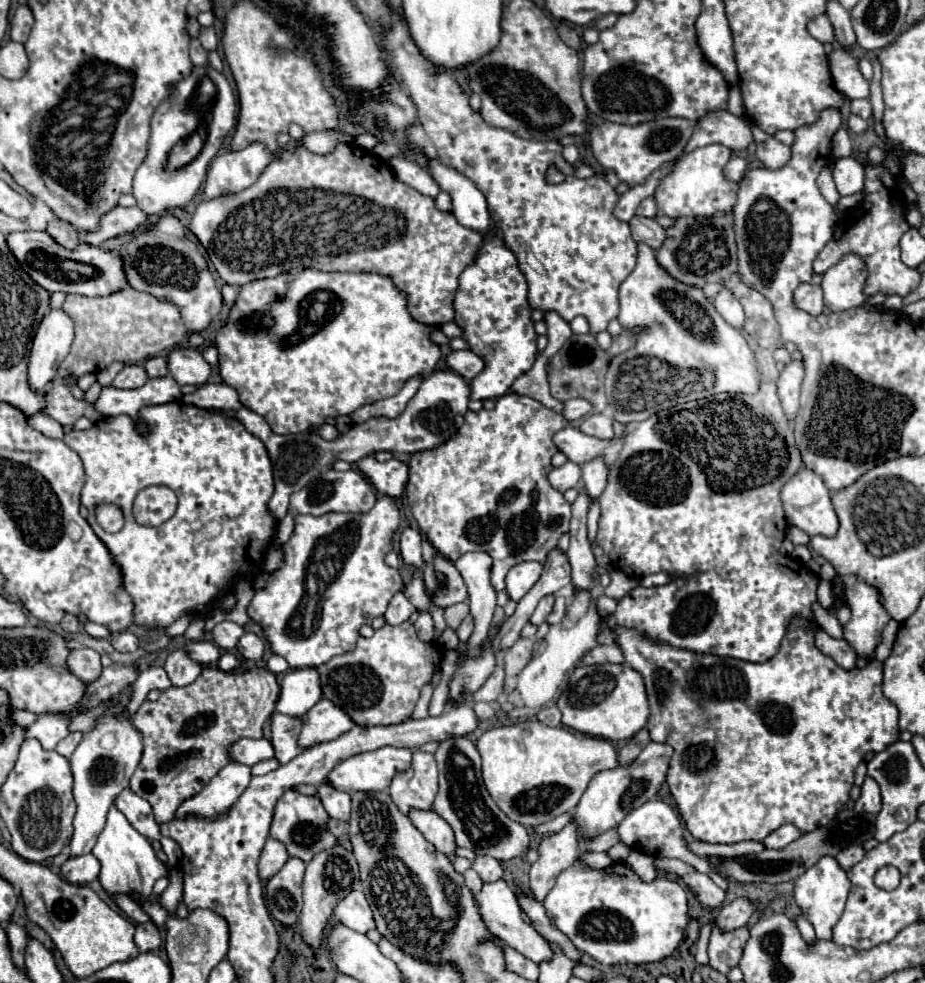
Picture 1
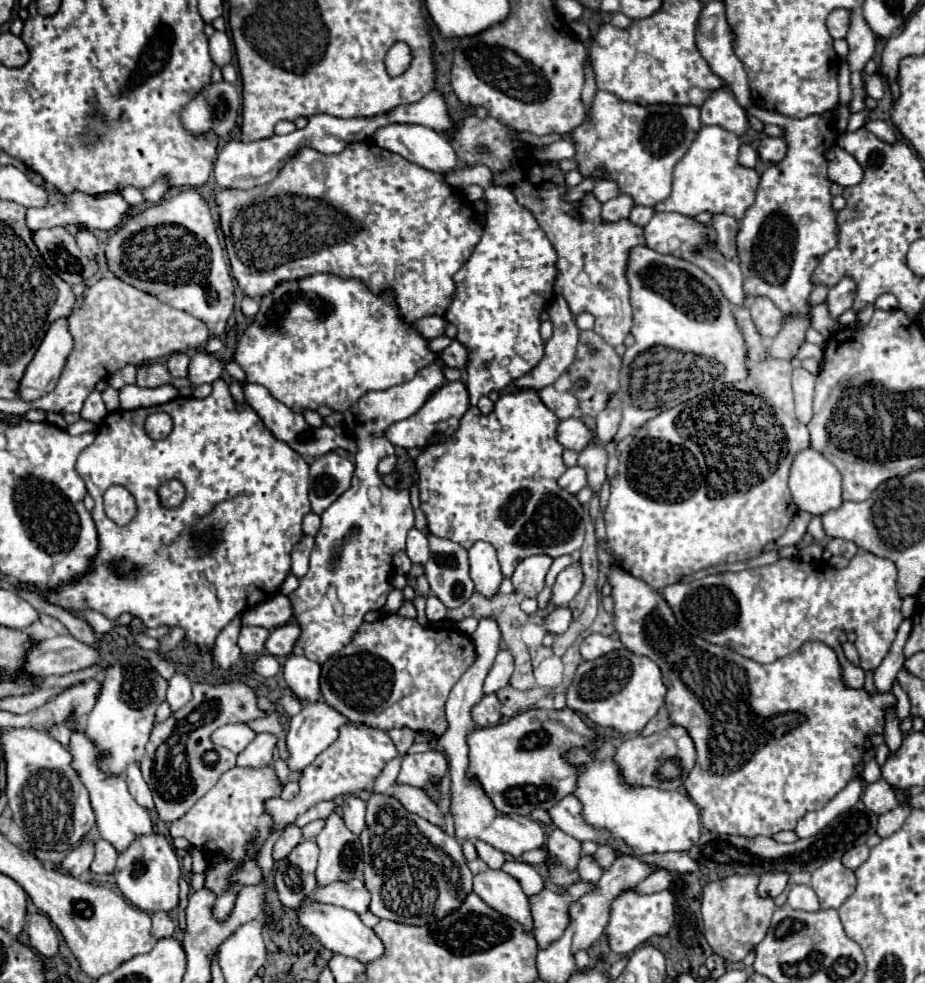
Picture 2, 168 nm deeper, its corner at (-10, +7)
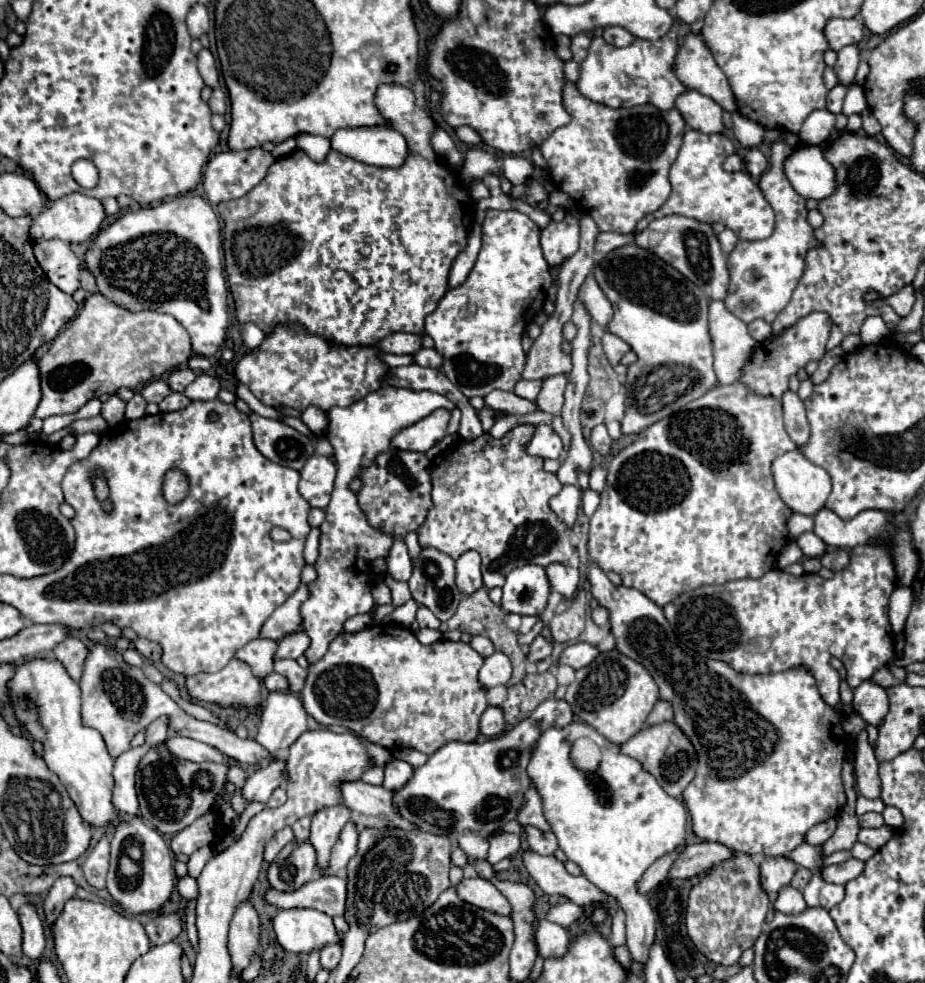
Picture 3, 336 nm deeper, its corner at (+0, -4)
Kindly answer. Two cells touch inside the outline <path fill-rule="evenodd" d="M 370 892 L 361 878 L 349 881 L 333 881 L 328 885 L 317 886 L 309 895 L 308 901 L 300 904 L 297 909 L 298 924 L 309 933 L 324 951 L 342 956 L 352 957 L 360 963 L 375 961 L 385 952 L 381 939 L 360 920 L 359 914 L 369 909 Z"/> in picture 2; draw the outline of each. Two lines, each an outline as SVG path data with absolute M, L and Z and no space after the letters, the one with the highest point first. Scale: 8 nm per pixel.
M361 878L333 881L328 885L317 886L308 898L311 902L336 905L357 914L368 911L370 900L370 892Z
M305 901L297 909L297 915L300 927L304 928L305 932L309 933L328 953L341 953L342 956L352 957L366 964L377 960L385 952L384 945L373 928L364 925L359 914L354 911L336 905Z

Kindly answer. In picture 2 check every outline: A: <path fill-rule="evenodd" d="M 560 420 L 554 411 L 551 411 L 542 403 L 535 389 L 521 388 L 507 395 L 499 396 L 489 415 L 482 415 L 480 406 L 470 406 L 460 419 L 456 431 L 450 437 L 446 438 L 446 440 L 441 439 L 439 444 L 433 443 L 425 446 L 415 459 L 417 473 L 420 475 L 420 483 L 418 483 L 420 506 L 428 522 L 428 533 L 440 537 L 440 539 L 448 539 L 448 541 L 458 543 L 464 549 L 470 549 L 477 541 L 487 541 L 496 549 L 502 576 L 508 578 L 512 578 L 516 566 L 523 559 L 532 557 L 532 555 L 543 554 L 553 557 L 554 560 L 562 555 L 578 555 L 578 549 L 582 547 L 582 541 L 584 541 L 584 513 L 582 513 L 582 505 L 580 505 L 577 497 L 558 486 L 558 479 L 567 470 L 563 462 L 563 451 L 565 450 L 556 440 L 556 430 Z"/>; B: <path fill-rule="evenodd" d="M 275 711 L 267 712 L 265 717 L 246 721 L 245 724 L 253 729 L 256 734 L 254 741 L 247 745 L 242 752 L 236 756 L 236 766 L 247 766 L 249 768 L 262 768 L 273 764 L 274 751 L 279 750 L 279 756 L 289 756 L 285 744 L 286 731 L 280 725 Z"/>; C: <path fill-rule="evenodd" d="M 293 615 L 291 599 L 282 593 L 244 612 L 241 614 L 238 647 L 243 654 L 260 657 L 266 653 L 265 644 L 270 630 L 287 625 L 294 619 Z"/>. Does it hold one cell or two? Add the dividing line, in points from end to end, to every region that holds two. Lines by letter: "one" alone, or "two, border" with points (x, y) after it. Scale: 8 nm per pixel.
A: one
B: two, border (257, 733), (263, 731), (271, 732), (278, 739), (277, 747)
C: two, border (241, 626), (264, 626), (269, 630)

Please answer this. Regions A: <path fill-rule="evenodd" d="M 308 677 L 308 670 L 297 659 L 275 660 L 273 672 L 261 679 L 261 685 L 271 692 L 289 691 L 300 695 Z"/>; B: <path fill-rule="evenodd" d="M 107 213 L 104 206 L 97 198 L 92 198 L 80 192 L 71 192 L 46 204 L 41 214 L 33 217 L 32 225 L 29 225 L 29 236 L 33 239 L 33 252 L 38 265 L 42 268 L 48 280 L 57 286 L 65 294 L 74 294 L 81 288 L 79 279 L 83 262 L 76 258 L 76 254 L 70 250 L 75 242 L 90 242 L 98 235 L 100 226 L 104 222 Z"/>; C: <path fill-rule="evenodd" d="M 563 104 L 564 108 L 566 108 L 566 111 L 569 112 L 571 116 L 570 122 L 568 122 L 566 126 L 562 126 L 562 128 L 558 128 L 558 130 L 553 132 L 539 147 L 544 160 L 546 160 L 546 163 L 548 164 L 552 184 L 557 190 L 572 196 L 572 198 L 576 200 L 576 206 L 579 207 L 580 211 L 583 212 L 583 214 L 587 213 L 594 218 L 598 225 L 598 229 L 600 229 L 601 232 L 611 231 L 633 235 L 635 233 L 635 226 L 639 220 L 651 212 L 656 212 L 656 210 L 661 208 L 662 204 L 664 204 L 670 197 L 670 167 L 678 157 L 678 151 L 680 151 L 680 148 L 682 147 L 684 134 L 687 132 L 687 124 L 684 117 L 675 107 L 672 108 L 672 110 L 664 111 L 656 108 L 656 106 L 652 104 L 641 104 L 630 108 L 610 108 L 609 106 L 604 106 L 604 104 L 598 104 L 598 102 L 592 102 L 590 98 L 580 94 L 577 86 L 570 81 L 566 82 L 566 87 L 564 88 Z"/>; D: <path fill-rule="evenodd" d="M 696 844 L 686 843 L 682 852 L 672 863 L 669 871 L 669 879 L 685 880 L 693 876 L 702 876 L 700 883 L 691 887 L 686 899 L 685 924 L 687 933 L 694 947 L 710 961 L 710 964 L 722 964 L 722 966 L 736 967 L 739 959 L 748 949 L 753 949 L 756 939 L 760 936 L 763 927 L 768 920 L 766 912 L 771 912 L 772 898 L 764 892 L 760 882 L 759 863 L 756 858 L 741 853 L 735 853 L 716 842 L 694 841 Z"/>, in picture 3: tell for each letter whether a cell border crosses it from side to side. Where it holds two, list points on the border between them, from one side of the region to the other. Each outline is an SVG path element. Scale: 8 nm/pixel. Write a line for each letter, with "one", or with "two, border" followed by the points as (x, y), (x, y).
A: two, border (273, 672), (276, 671), (287, 681), (288, 690)
B: two, border (33, 241), (40, 238), (57, 238), (73, 244)
C: one
D: two, border (735, 853), (732, 858), (718, 863), (702, 876)

